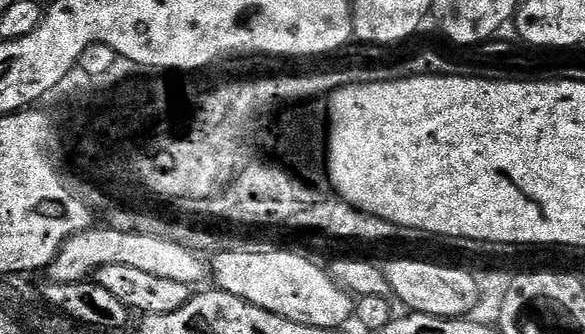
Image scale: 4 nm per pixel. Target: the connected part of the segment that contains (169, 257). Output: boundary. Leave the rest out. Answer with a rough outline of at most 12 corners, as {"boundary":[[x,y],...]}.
{"boundary":[[93,226],[48,265],[51,283],[135,266],[200,286],[199,252],[153,235]]}

